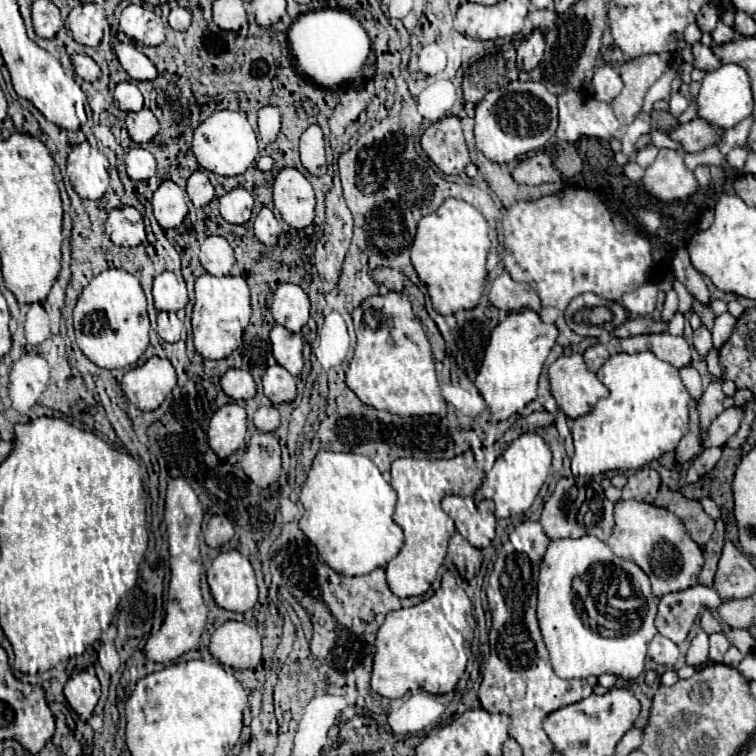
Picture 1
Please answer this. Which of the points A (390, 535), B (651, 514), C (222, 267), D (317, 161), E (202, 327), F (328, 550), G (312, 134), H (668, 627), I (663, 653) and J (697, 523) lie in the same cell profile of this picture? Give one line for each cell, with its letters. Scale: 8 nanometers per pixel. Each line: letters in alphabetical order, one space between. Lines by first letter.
A F
B
C
D G
E
H
I
J

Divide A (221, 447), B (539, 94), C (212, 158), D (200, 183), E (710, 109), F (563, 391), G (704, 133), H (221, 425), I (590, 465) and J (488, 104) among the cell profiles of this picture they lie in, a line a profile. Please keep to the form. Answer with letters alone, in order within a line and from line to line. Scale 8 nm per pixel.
A H
B J
C
D
E
F
G
I

